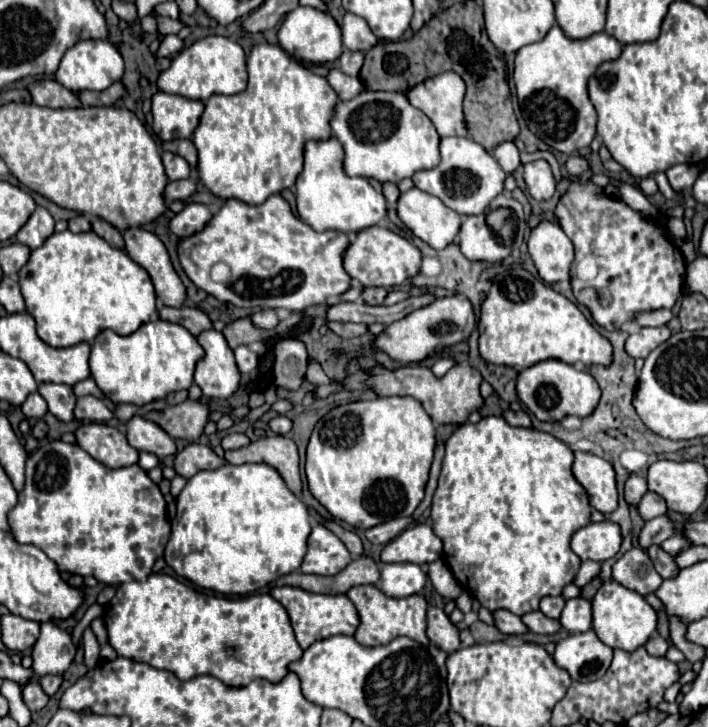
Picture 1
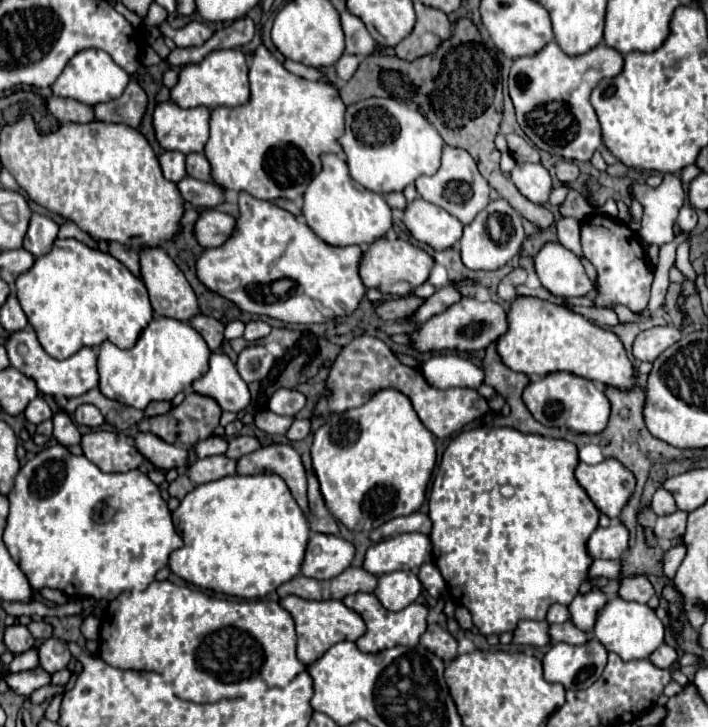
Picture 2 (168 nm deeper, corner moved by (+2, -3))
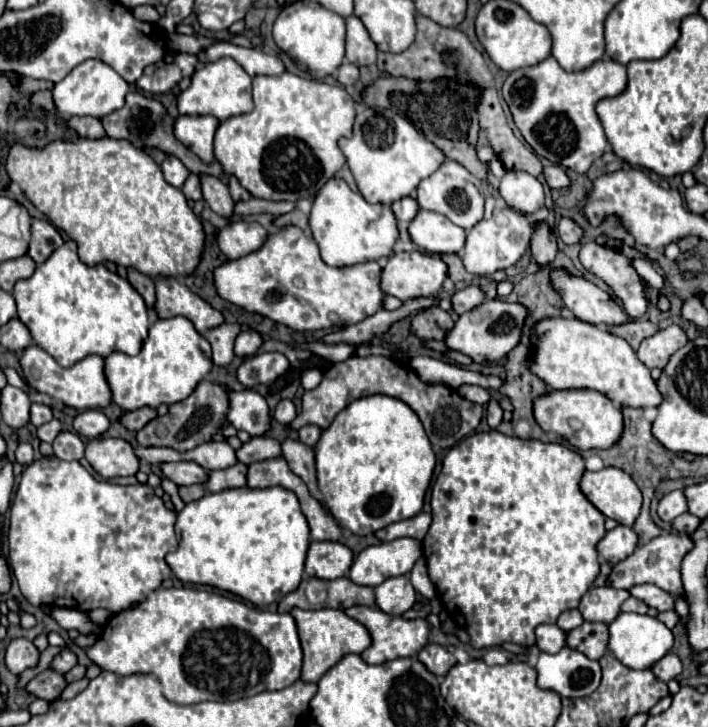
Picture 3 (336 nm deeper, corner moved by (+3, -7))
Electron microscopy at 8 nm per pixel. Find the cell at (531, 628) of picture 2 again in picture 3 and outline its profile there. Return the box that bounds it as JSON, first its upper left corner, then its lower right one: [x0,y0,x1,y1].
[535,625,565,653]

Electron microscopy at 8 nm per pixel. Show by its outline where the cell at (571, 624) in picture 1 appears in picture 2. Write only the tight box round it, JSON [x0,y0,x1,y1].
[568,591,606,631]

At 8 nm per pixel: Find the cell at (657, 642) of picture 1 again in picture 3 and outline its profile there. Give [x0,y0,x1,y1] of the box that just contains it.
[651,653,681,681]

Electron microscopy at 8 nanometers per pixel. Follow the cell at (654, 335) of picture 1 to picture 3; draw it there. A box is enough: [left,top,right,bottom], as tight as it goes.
[637,325,689,369]

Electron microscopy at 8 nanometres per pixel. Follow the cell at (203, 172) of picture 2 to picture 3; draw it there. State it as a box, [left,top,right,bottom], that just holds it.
[201,175,235,219]

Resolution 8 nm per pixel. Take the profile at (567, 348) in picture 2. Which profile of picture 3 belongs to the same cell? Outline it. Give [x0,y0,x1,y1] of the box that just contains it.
[529,317,661,407]

